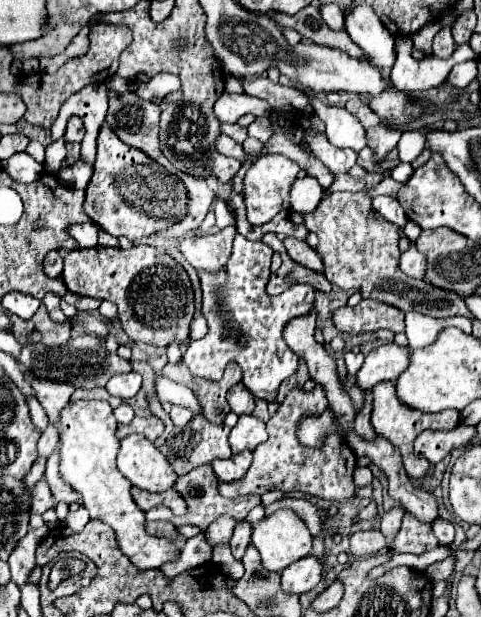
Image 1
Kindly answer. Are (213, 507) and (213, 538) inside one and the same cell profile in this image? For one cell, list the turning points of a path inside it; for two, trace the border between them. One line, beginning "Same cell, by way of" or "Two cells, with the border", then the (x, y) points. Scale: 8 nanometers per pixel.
Two cells, with the border (202, 530), (205, 530), (206, 526), (209, 526), (213, 521), (216, 521), (220, 516), (231, 516), (234, 517), (238, 522)

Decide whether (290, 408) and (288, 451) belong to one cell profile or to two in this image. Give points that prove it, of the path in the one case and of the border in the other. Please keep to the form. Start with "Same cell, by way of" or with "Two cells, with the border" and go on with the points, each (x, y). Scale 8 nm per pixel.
Same cell, by way of (291, 429)

